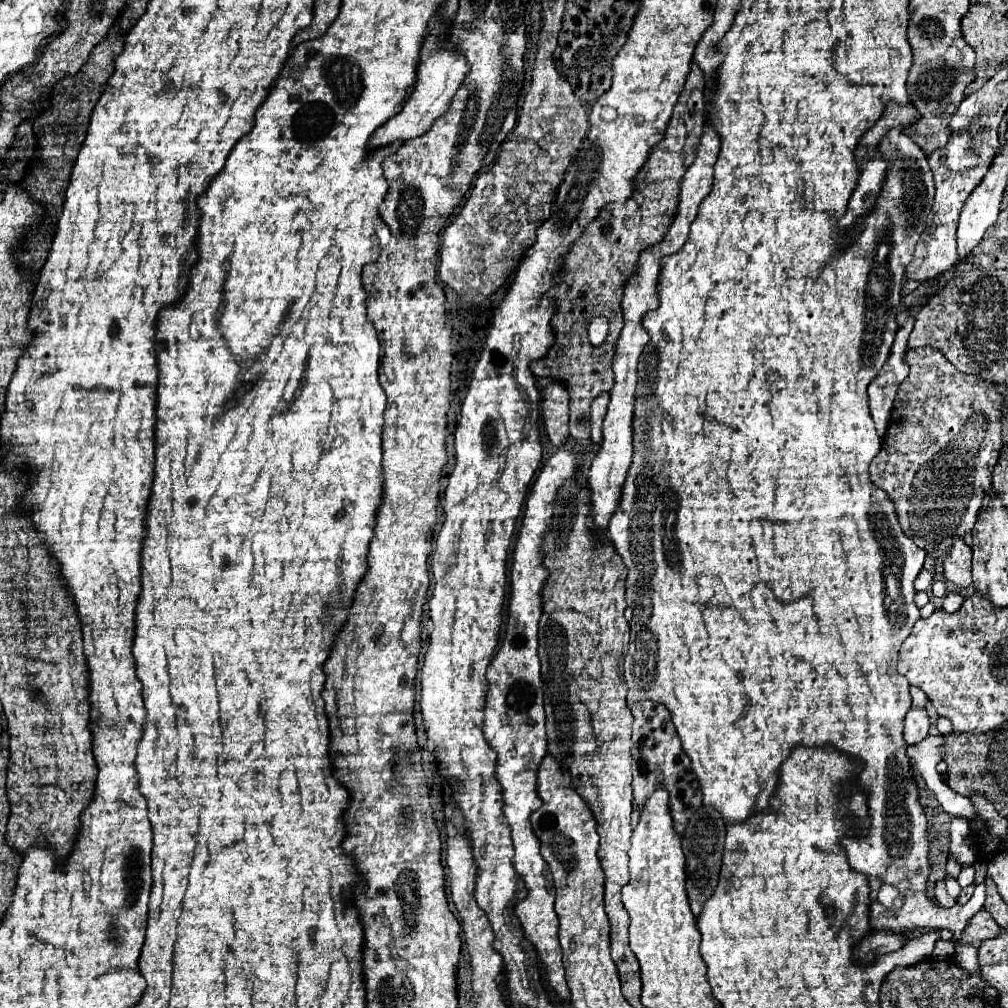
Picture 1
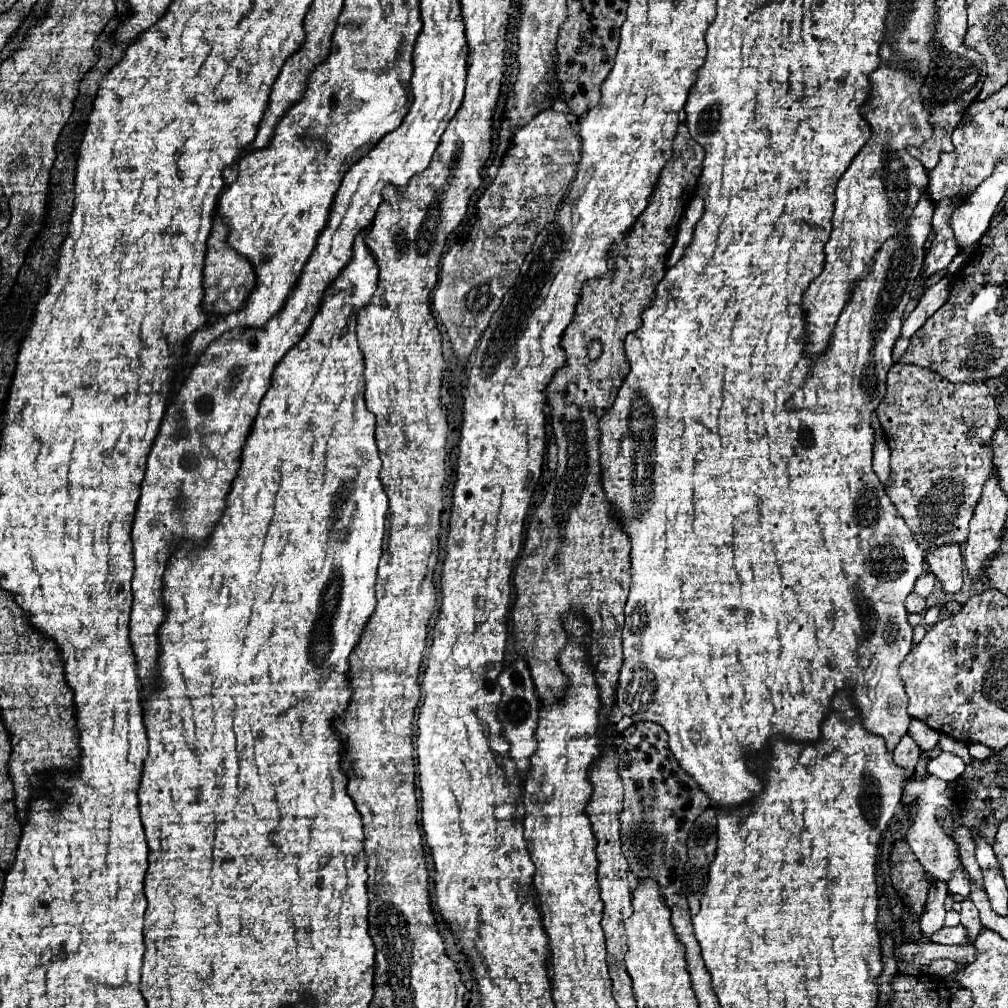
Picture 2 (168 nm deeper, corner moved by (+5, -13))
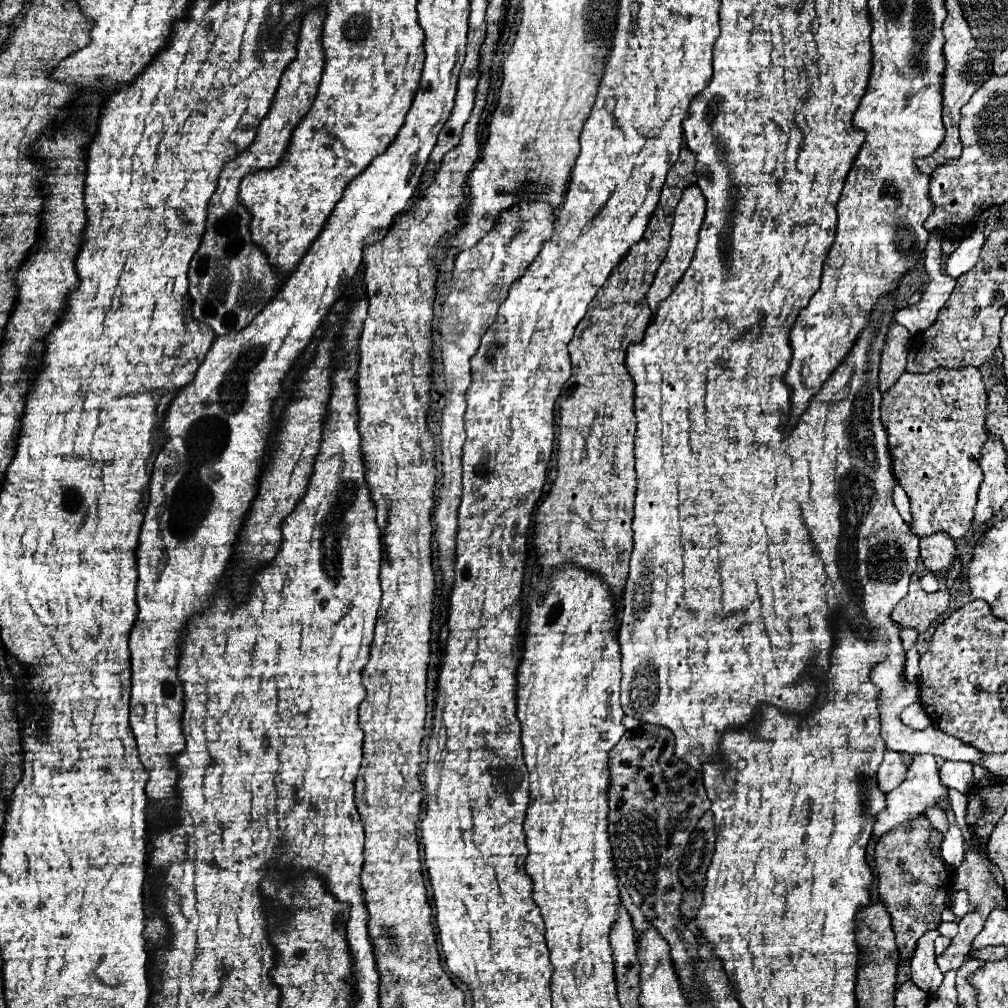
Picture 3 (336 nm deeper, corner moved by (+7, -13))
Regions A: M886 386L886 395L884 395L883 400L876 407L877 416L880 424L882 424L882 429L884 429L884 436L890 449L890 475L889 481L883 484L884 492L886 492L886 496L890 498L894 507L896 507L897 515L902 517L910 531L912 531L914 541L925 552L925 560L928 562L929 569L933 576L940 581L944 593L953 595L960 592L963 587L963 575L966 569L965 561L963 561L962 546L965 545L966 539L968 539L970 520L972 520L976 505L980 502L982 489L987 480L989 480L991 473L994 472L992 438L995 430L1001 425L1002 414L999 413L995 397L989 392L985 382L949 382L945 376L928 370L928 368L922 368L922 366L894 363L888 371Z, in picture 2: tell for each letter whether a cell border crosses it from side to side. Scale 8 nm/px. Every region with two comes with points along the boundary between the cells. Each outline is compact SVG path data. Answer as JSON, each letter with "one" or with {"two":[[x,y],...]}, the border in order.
{"A":{"two":[[961,546],[952,543],[933,547],[925,553]]}}

